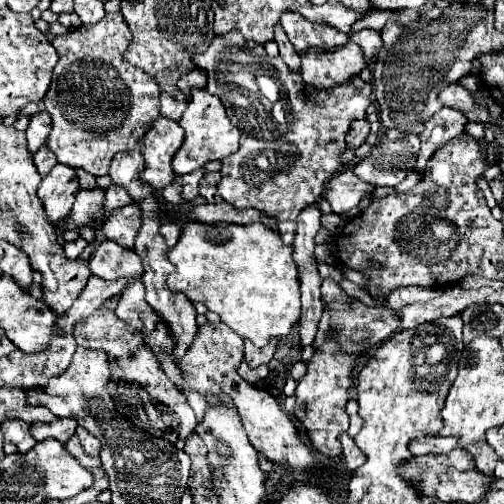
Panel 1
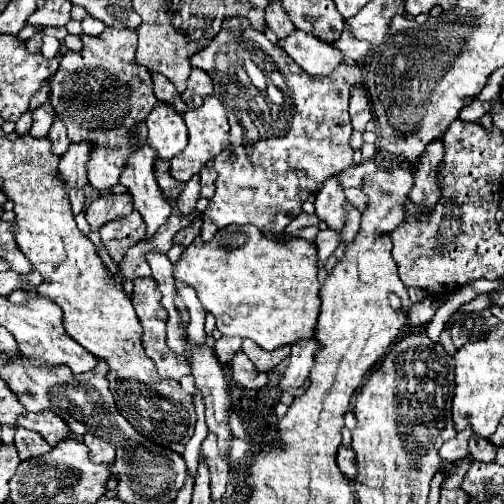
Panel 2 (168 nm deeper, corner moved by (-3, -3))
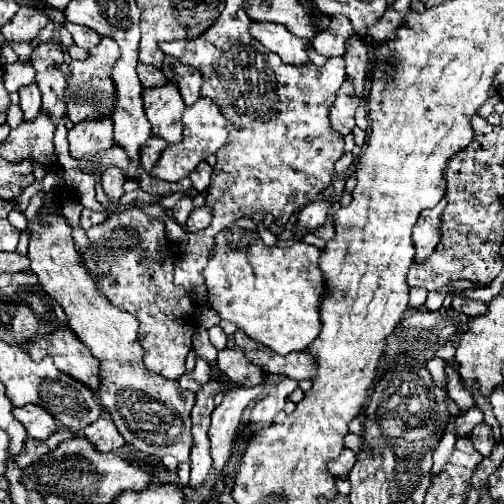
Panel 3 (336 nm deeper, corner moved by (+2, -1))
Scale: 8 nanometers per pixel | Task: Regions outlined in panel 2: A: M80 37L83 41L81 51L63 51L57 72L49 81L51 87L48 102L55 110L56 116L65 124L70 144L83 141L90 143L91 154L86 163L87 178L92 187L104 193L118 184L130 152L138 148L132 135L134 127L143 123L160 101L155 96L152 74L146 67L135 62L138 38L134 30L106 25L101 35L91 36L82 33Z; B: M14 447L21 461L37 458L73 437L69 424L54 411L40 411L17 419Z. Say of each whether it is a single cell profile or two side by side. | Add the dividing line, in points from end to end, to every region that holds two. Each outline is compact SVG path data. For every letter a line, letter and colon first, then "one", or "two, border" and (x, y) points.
A: one
B: two, border (17, 426), (34, 430), (51, 448)

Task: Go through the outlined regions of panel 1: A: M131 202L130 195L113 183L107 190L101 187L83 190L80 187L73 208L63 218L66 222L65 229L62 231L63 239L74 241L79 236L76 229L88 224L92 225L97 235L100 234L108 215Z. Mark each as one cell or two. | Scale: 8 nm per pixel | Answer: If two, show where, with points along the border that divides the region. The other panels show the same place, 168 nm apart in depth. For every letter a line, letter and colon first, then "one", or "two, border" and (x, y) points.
A: two, border (105, 190), (102, 201), (102, 214), (92, 225)

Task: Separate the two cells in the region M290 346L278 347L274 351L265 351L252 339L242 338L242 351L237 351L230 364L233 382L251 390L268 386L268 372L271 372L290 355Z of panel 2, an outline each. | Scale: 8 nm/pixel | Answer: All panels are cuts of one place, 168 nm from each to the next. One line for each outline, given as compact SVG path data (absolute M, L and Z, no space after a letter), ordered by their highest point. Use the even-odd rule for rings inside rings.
M242 338L242 351L254 363L257 371L271 372L290 355L290 346L278 347L274 351L265 351L257 346L252 339Z
M237 351L230 364L229 373L233 371L233 382L251 390L259 390L268 386L268 374L257 371L251 359L243 353Z

